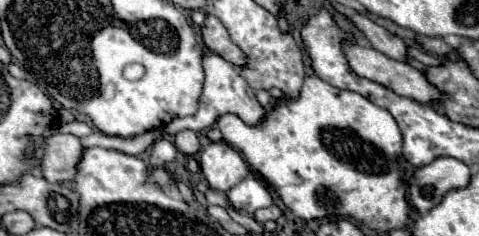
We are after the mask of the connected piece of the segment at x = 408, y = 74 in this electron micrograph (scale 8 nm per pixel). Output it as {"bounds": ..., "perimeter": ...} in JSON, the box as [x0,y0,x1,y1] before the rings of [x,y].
{"bounds":[344,44,440,104],"perimeter":[[[344,44],[344,54],[348,58],[348,64],[350,68],[358,74],[358,76],[364,76],[368,80],[374,80],[390,90],[394,90],[396,94],[400,96],[406,96],[406,98],[412,98],[412,100],[418,100],[422,104],[430,104],[430,102],[440,102],[440,92],[428,82],[428,78],[424,78],[422,72],[418,72],[414,66],[410,64],[404,64],[404,62],[396,62],[384,54],[380,54],[378,50],[374,48],[362,48],[362,46],[356,46],[356,44]]]}

